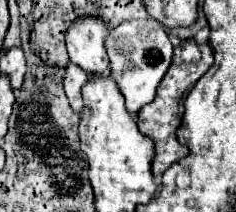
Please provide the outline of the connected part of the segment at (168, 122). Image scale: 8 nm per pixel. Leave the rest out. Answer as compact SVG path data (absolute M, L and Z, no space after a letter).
M209 43L197 45L197 47L201 51L201 59L197 61L195 67L191 63L183 61L183 57L181 57L183 49L175 47L175 61L171 63L171 69L167 71L161 80L156 91L155 101L151 101L151 105L145 105L137 115L137 125L139 125L141 133L143 135L147 133L147 137L155 145L155 157L153 157L153 163L151 163L153 175L161 175L171 163L175 163L175 161L189 155L189 149L185 145L181 145L179 139L177 139L177 129L181 125L181 101L183 101L187 89L199 81L199 77L211 67L211 61L213 61L213 49L211 49Z

